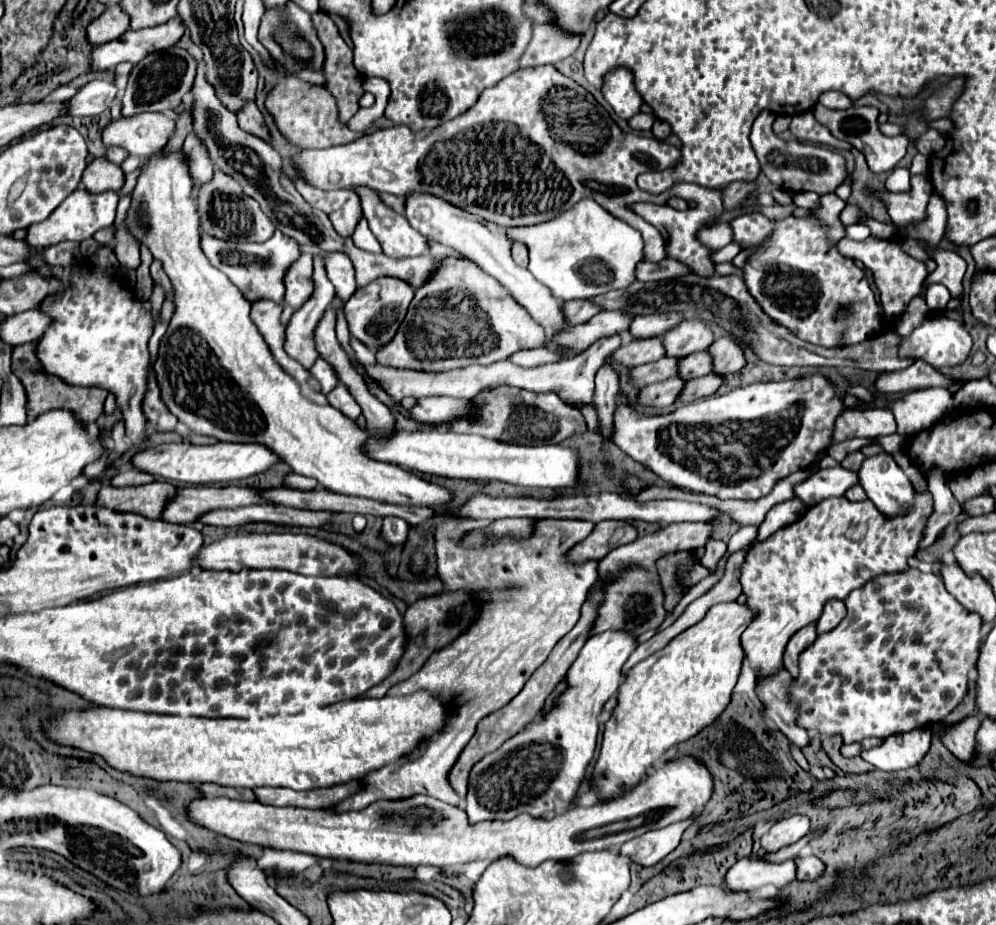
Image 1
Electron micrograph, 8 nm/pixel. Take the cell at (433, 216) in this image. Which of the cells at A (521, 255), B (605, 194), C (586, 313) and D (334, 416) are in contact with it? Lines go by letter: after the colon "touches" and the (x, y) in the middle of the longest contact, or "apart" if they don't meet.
A: touches (513, 259)
B: touches (456, 206)
C: touches (562, 313)
D: apart

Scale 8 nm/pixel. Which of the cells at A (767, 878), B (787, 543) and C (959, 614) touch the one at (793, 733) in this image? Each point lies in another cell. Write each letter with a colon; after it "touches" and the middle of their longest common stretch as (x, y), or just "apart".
A: apart
B: touches (769, 675)
C: touches (795, 708)

